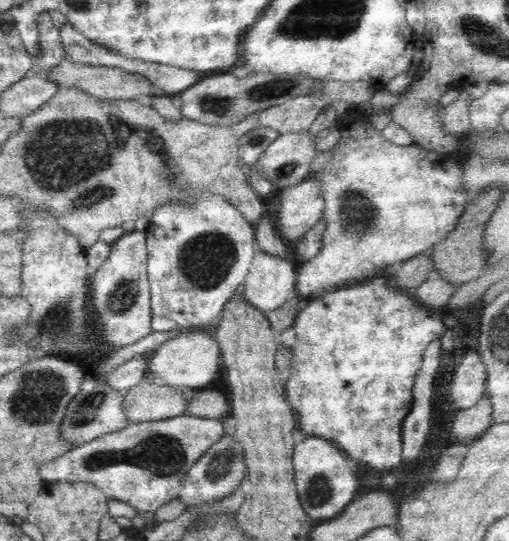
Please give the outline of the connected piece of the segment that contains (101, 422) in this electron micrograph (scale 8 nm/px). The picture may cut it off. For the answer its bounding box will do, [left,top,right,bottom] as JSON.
[60,376,129,446]

